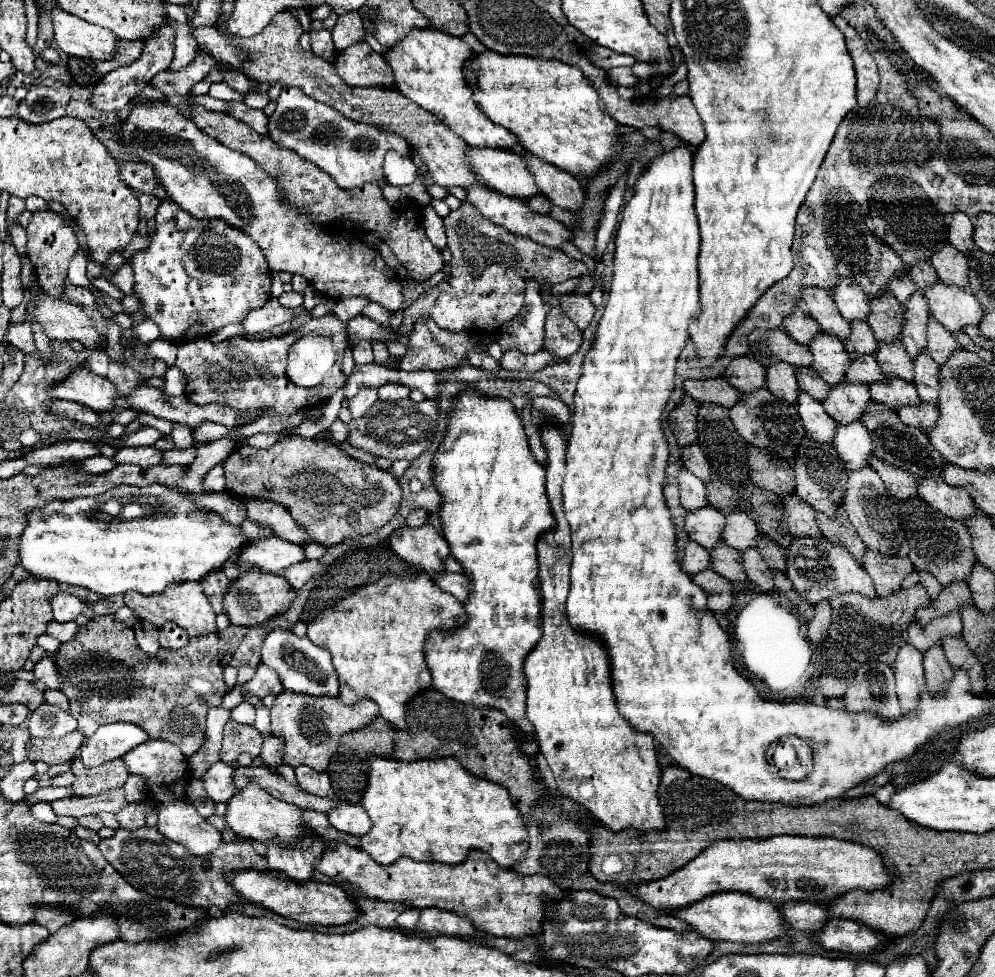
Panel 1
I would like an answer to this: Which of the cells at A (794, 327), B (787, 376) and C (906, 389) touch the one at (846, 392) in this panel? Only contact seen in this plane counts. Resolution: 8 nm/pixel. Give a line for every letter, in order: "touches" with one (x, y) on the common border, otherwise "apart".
A: apart
B: apart
C: touches (870, 392)

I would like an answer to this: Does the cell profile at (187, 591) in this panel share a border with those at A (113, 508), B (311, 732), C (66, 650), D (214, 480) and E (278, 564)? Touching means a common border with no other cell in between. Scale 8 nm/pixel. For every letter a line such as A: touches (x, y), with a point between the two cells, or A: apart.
A: touches (165, 591)
B: apart
C: touches (201, 636)
D: apart
E: apart

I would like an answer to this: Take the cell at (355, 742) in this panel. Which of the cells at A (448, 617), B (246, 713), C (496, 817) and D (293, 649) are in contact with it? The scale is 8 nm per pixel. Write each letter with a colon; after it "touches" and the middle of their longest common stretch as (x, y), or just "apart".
A: touches (387, 721)
B: apart
C: touches (368, 773)
D: apart

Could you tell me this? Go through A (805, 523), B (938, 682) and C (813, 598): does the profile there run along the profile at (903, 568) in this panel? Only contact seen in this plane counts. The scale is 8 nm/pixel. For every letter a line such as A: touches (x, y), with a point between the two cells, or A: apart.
A: apart
B: apart
C: touches (871, 580)

